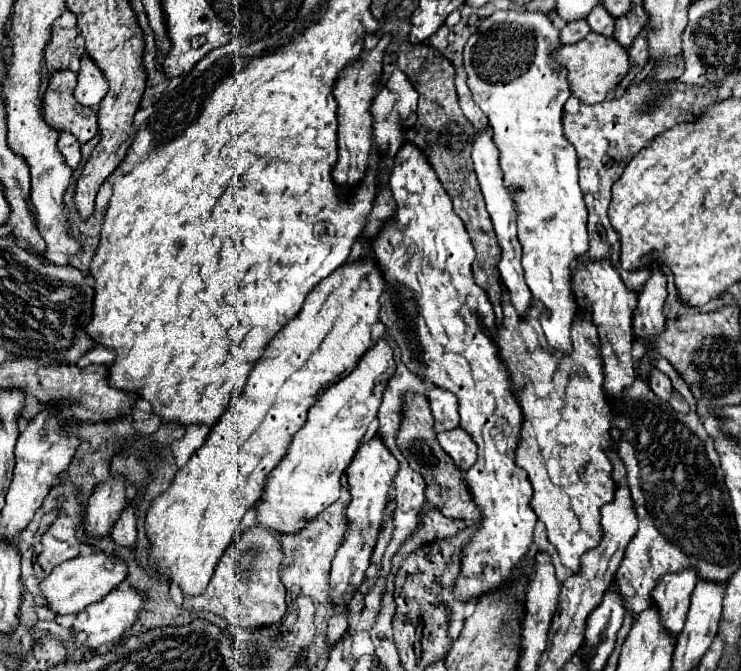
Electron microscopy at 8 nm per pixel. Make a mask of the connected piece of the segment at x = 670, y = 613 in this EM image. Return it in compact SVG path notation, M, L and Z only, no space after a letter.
M687 569L665 575L653 591L653 603L657 605L661 627L671 637L677 637L683 631L685 617L689 611L689 599L695 589L695 583L697 583L695 571Z

